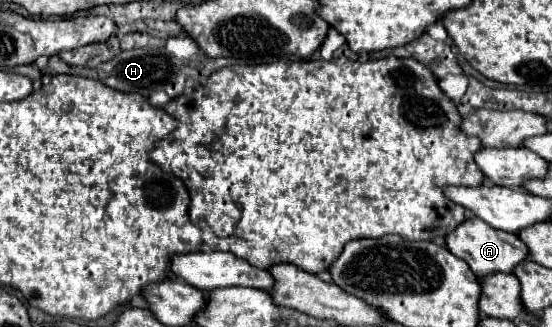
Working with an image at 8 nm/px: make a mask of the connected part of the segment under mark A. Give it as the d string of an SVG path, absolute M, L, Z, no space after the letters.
M467 216L451 234L447 234L445 246L451 254L465 260L469 264L471 272L479 278L493 274L493 272L511 272L521 260L529 258L527 246L517 238L517 234L511 234L505 230L495 230L493 226L487 226L487 222L483 222L475 216Z

